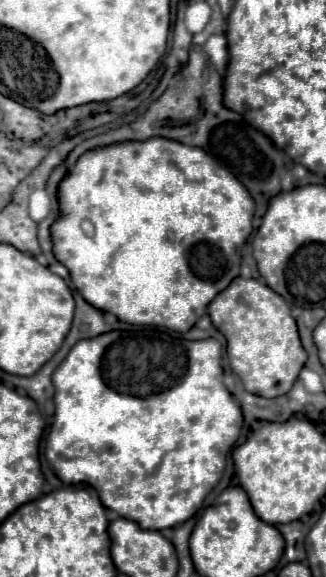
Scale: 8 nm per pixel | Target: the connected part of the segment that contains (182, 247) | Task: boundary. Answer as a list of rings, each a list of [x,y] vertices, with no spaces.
[[[160,136],[148,138],[144,142],[132,140],[132,142],[118,142],[110,146],[98,146],[84,152],[58,186],[58,206],[60,206],[60,216],[50,226],[54,256],[58,262],[62,262],[68,268],[70,278],[76,290],[82,294],[82,298],[90,306],[102,312],[112,312],[122,322],[136,324],[136,326],[164,326],[174,332],[188,332],[196,324],[196,320],[206,314],[208,304],[216,298],[216,294],[220,294],[238,276],[240,272],[238,250],[248,240],[252,232],[252,218],[254,218],[254,198],[230,170],[224,170],[224,166],[220,166],[202,148],[192,148],[182,142],[160,138]]]

